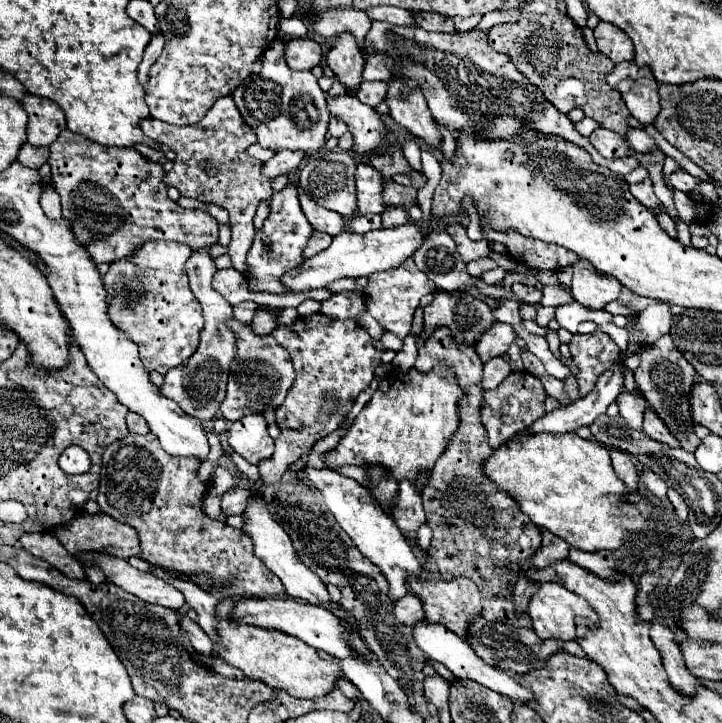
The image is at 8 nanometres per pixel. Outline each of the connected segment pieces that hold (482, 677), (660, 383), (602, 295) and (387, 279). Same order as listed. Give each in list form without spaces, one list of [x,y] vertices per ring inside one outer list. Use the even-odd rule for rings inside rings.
[[[420,622],[420,624],[414,624],[414,640],[416,644],[420,646],[420,650],[430,658],[430,660],[436,660],[436,662],[442,662],[456,678],[464,678],[464,680],[474,680],[498,694],[504,694],[506,698],[510,698],[514,704],[524,704],[528,706],[530,702],[534,702],[534,694],[532,690],[524,688],[522,684],[518,684],[510,674],[506,672],[500,672],[496,668],[492,668],[490,664],[482,662],[482,658],[476,656],[476,652],[462,640],[458,638],[456,634],[450,634],[450,630],[444,630],[444,626],[432,626],[432,624],[426,624],[426,622]]]
[[[670,336],[660,338],[652,350],[640,350],[640,368],[634,372],[636,384],[644,394],[648,406],[658,414],[658,418],[668,426],[668,430],[678,438],[680,446],[688,452],[694,452],[700,444],[700,438],[694,434],[694,420],[690,410],[690,392],[696,382],[696,370],[674,346]]]
[[[580,260],[574,266],[574,278],[570,288],[572,288],[574,300],[590,310],[604,310],[608,302],[618,300],[622,290],[616,278],[600,274],[590,262],[584,262],[584,260]]]
[[[410,258],[400,266],[400,270],[386,270],[384,274],[370,274],[368,286],[364,288],[364,302],[368,306],[368,314],[380,322],[380,326],[398,338],[406,338],[410,334],[414,310],[420,306],[420,298],[434,292],[434,282],[416,268]]]

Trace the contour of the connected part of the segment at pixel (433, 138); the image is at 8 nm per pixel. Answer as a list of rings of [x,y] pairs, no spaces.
[[[392,80],[388,84],[386,104],[390,106],[390,116],[398,122],[408,134],[422,140],[426,146],[438,150],[442,146],[442,134],[436,128],[436,122],[428,110],[428,104],[420,90],[412,92],[408,98],[400,96],[400,80]]]

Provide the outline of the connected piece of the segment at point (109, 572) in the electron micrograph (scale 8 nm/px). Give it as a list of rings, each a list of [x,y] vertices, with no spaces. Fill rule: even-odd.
[[[80,554],[80,556],[90,564],[98,564],[104,570],[108,582],[114,582],[116,586],[138,596],[144,602],[160,604],[170,610],[180,610],[186,606],[184,594],[180,590],[176,590],[172,584],[160,580],[154,574],[144,574],[132,568],[126,560],[108,558],[108,554],[96,554],[96,556]]]

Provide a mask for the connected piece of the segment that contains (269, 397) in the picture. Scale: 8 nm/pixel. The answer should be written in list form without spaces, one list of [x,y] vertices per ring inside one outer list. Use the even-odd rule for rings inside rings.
[[[228,320],[228,328],[236,336],[236,356],[230,364],[230,378],[226,398],[220,404],[220,412],[226,420],[236,422],[248,414],[264,414],[270,408],[278,408],[290,386],[294,384],[296,372],[288,358],[288,352],[270,336],[258,336],[248,324],[238,320]]]

